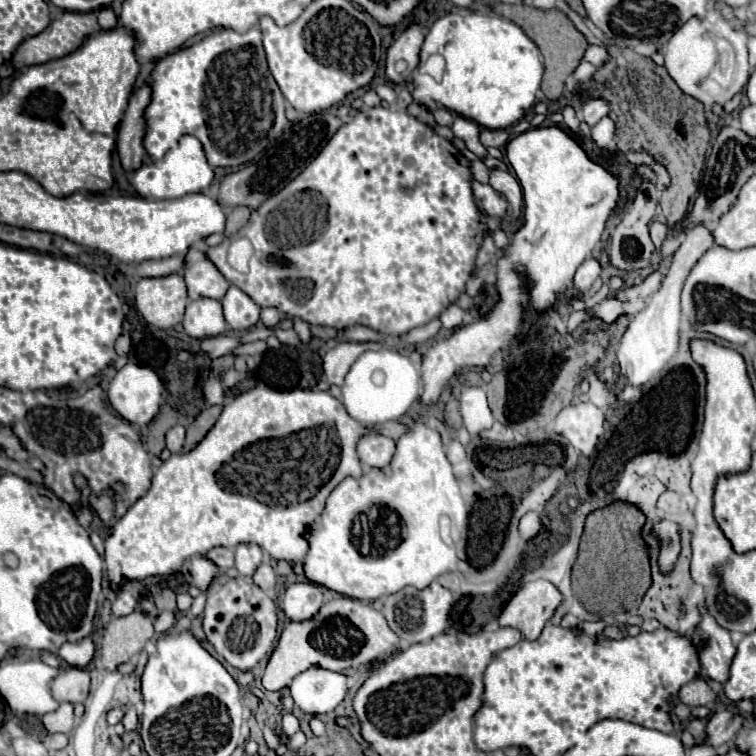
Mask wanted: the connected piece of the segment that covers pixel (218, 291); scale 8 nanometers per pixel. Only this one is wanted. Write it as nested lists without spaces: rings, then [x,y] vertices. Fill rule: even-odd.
[[[190,247],[184,259],[186,259],[184,279],[188,285],[190,299],[200,299],[200,297],[222,299],[226,295],[230,283],[214,267],[214,263],[208,259],[208,255],[202,249]]]

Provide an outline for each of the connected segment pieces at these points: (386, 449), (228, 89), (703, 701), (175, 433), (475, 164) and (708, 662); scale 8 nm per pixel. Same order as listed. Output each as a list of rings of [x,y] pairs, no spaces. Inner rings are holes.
[[[380,433],[364,435],[358,441],[360,461],[368,467],[388,467],[394,451],[396,451],[396,443],[390,437],[384,437]]]
[[[252,27],[246,33],[236,33],[232,29],[214,31],[186,49],[160,57],[148,79],[152,79],[152,103],[148,103],[148,111],[144,111],[144,115],[148,115],[144,149],[152,163],[160,163],[164,153],[180,141],[180,135],[196,135],[212,167],[238,167],[252,161],[268,143],[278,139],[288,121],[284,115],[286,99],[268,71],[258,27]]]
[[[692,679],[688,685],[684,685],[678,693],[680,701],[686,703],[688,707],[698,707],[698,705],[712,705],[716,701],[714,691],[708,687],[704,679]]]
[[[174,425],[166,433],[166,447],[170,449],[170,453],[180,453],[182,445],[184,445],[184,427],[182,425]]]
[[[476,159],[476,161],[472,161],[472,175],[474,175],[476,181],[480,181],[480,183],[488,183],[490,169],[488,169],[480,159]]]
[[[708,613],[702,615],[698,631],[694,633],[694,643],[706,641],[708,645],[700,649],[700,663],[712,681],[728,681],[728,667],[736,655],[736,647],[730,641],[730,633],[722,629]]]

